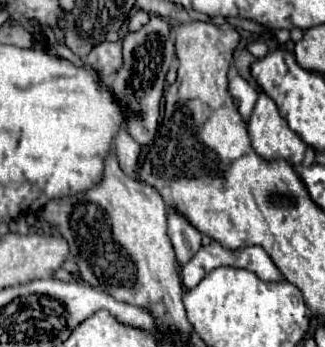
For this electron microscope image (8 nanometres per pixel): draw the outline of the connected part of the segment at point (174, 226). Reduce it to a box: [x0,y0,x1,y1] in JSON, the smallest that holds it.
[168,212,202,266]

